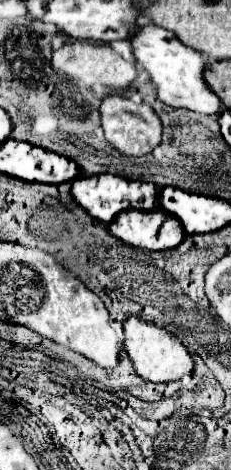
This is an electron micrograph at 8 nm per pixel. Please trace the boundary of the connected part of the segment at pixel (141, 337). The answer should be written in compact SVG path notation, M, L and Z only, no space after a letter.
M127 319L123 323L123 329L125 329L125 351L133 361L135 373L141 375L143 379L153 383L169 383L169 381L179 381L183 375L193 373L191 355L187 353L185 345L169 331L153 323L145 323L141 319Z

